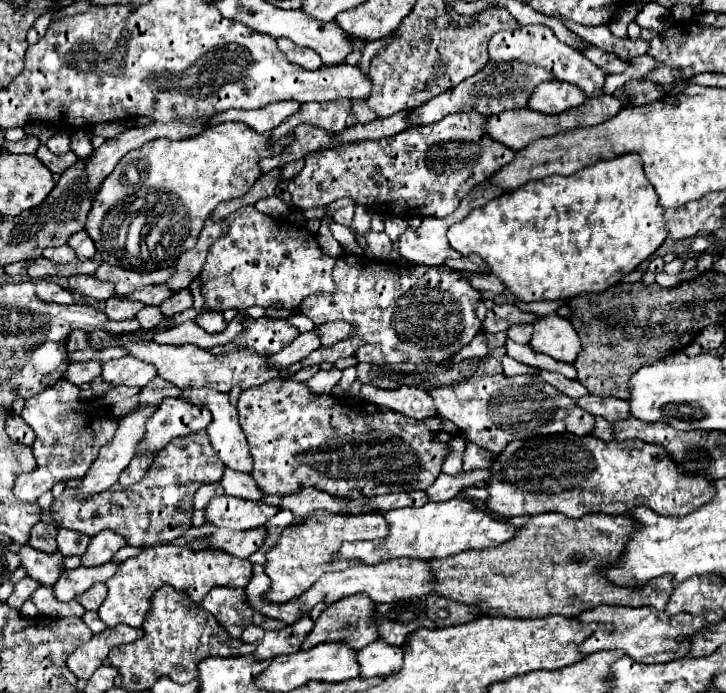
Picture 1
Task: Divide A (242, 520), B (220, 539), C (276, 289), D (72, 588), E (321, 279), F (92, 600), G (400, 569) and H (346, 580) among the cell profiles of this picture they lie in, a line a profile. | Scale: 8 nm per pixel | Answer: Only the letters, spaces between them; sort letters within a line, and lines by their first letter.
A
B
C E
D
F
G H

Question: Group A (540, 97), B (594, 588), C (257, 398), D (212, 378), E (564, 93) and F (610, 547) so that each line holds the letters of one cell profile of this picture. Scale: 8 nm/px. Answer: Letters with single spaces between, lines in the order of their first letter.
A E
B F
C
D

